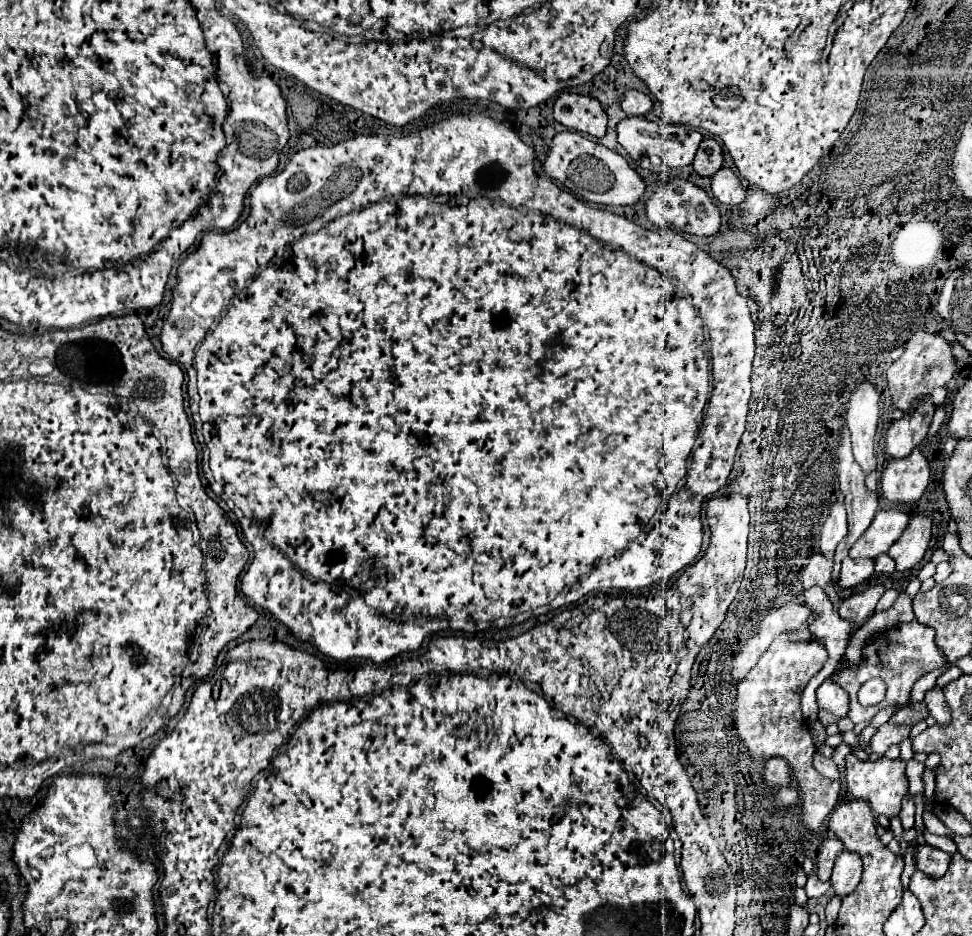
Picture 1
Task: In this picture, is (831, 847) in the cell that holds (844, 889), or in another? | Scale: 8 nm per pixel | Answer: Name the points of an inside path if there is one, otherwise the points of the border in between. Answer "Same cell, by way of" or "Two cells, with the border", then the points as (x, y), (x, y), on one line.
Two cells, with the border (830, 881), (834, 862), (845, 849)

